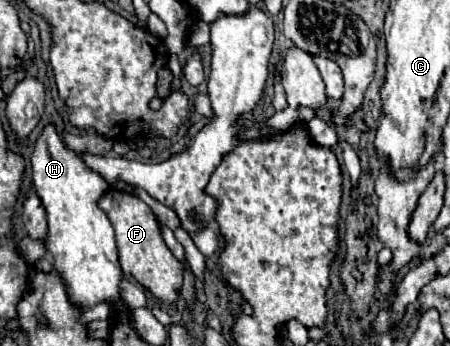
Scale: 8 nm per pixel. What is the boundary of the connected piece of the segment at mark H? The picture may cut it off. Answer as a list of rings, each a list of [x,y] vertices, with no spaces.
[[[54,124],[44,126],[44,130],[40,132],[40,136],[36,140],[36,146],[32,152],[32,182],[46,208],[48,252],[54,258],[54,268],[58,270],[58,274],[64,278],[64,284],[68,286],[70,300],[76,306],[84,306],[84,308],[92,308],[94,304],[106,302],[106,300],[120,300],[118,284],[122,278],[122,270],[118,264],[114,228],[112,228],[108,216],[98,208],[98,200],[108,190],[108,182],[102,176],[98,176],[98,172],[94,172],[92,168],[86,168],[80,154],[76,154],[74,150],[68,148],[68,144],[64,142],[62,134],[56,130]]]

